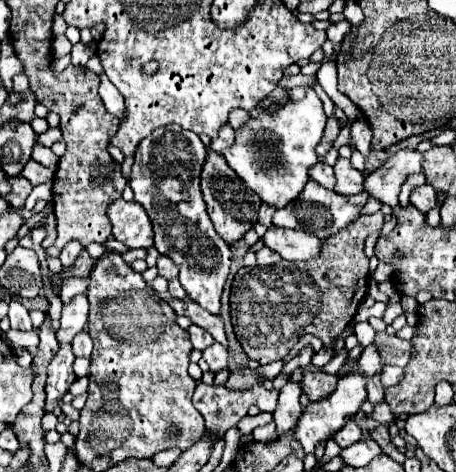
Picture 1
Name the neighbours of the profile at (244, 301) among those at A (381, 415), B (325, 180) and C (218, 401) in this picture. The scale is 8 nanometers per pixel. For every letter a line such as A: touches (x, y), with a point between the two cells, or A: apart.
A: apart
B: apart
C: apart

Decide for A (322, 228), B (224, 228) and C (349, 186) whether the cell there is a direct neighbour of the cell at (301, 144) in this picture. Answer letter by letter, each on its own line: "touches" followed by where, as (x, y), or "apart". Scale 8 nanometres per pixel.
A: touches (295, 199)
B: touches (241, 178)
C: apart

